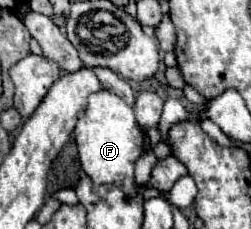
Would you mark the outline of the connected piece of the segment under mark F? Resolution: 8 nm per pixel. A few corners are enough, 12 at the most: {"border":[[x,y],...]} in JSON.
{"border":[[89,96],[75,126],[79,162],[95,186],[137,194],[145,132],[123,98]]}

